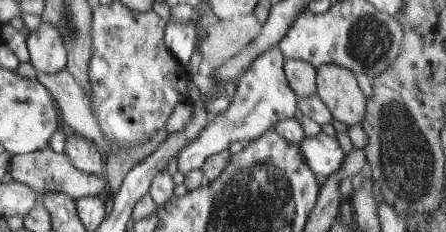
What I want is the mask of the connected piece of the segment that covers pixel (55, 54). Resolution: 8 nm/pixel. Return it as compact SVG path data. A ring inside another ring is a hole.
M42 21L36 30L28 32L26 43L30 63L37 72L55 73L66 67L69 55L57 26Z

